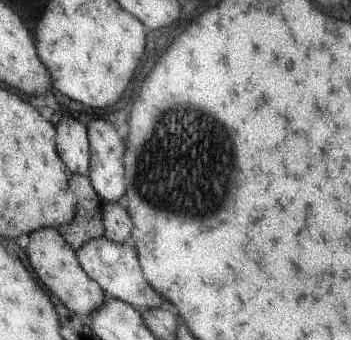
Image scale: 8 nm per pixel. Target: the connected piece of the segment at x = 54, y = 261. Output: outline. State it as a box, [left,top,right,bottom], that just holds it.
[27,229,107,317]

